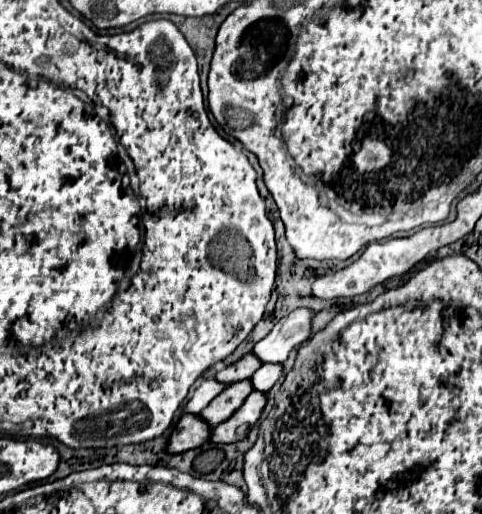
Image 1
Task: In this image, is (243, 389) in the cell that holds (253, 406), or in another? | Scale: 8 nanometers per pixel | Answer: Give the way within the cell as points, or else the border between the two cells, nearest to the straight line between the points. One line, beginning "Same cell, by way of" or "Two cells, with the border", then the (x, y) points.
Two cells, with the border (212, 429), (215, 426), (221, 425), (221, 422), (231, 418), (253, 391)

